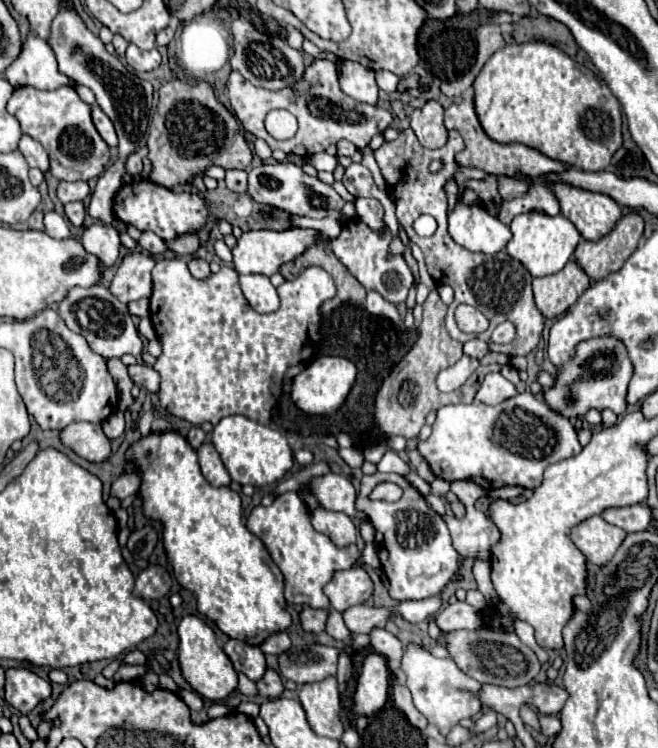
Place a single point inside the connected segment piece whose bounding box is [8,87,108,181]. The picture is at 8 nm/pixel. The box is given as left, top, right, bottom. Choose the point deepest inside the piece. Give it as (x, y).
(60, 120)

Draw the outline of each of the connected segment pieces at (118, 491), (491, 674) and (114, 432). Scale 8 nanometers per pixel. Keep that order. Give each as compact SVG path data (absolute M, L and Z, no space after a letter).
M136 473L132 475L120 475L112 487L110 487L110 497L116 497L116 499L126 499L130 495L134 495L140 487L140 479Z
M480 627L476 631L452 631L446 635L448 651L456 665L470 677L474 677L480 683L492 683L502 687L520 687L534 681L534 677L540 673L540 661L536 653L520 641L516 633L494 633L486 627Z
M114 411L104 423L102 423L102 431L108 439L116 439L124 433L124 413L122 411Z

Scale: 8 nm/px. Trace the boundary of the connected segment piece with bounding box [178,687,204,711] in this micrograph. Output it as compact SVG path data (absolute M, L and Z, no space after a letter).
M178 689L178 697L192 709L192 711L200 711L204 707L204 701L200 695L196 695L194 691L188 691L188 689Z

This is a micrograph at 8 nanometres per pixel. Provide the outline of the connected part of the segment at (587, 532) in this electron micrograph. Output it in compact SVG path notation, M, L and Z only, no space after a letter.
M590 517L572 529L572 541L598 567L612 561L614 553L626 539L624 529L608 525L602 517Z

